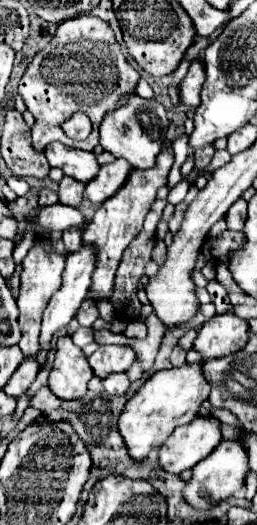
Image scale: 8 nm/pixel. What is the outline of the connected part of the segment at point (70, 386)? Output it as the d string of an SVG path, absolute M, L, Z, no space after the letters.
M70 336L58 338L56 360L50 372L48 386L62 400L82 398L86 394L86 386L94 376L84 352L72 342Z

